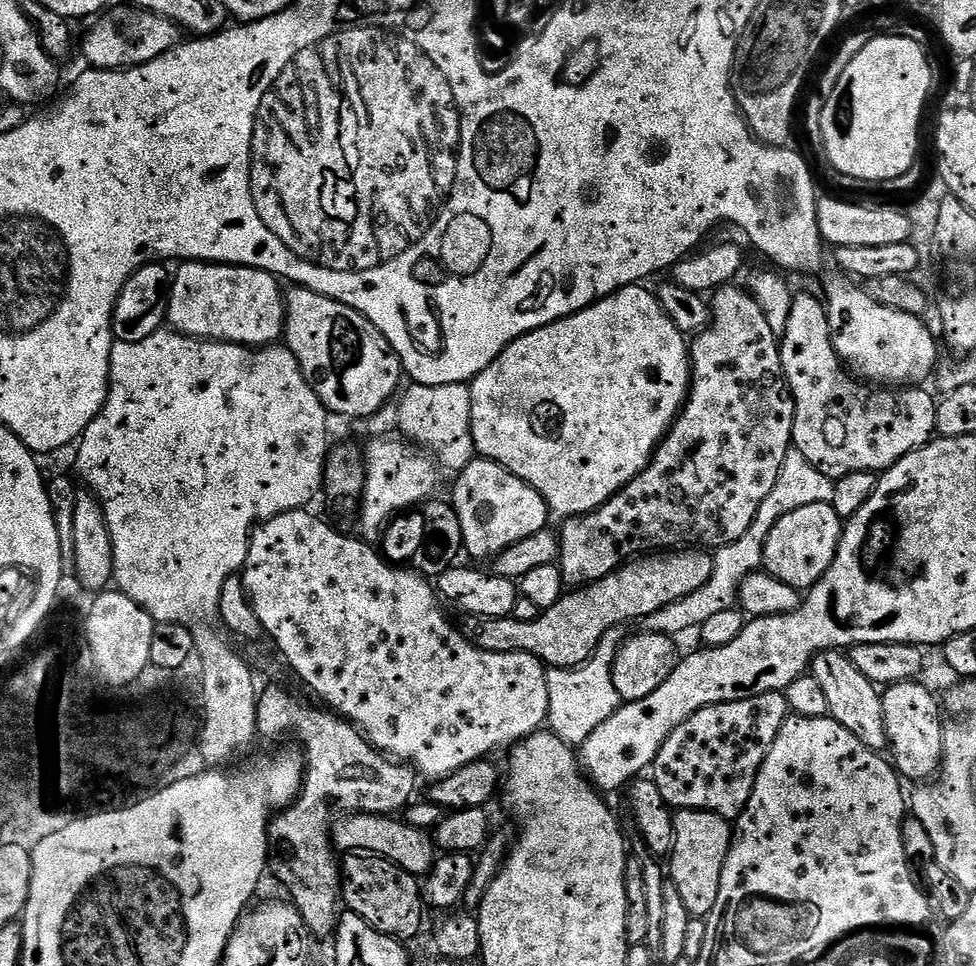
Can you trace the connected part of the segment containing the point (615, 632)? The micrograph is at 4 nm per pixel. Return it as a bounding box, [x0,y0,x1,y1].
[547,628,626,746]

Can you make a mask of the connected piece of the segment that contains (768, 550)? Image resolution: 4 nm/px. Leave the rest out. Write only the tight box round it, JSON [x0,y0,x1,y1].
[763,503,841,590]

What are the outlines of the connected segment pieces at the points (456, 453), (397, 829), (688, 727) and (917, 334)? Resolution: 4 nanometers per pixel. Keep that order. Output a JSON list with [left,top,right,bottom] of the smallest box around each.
[[398,384,476,474],[330,812,438,878],[650,692,789,821],[824,274,937,386]]

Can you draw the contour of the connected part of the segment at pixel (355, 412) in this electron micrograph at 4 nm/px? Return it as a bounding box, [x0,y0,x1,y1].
[283,286,402,418]

